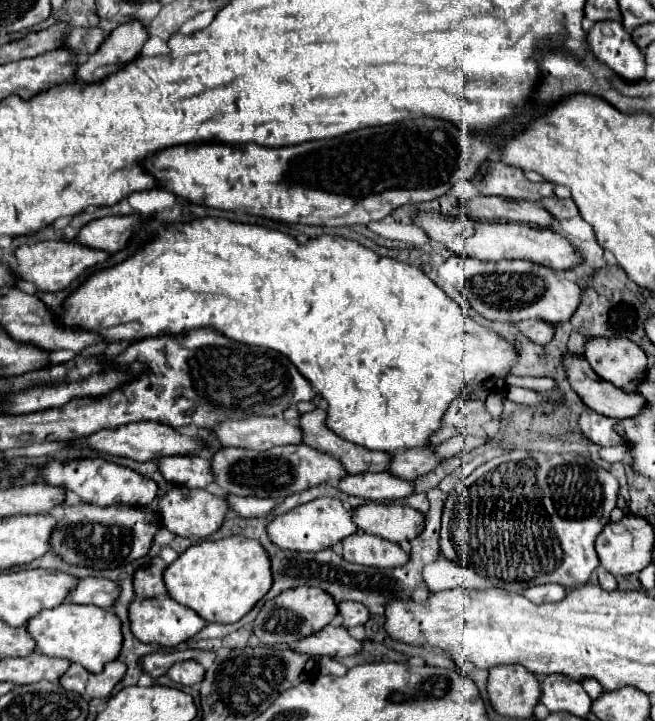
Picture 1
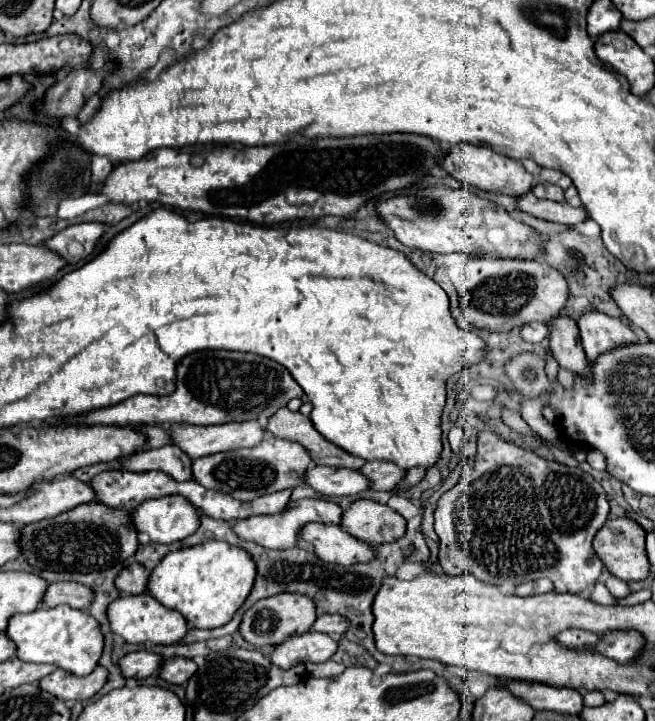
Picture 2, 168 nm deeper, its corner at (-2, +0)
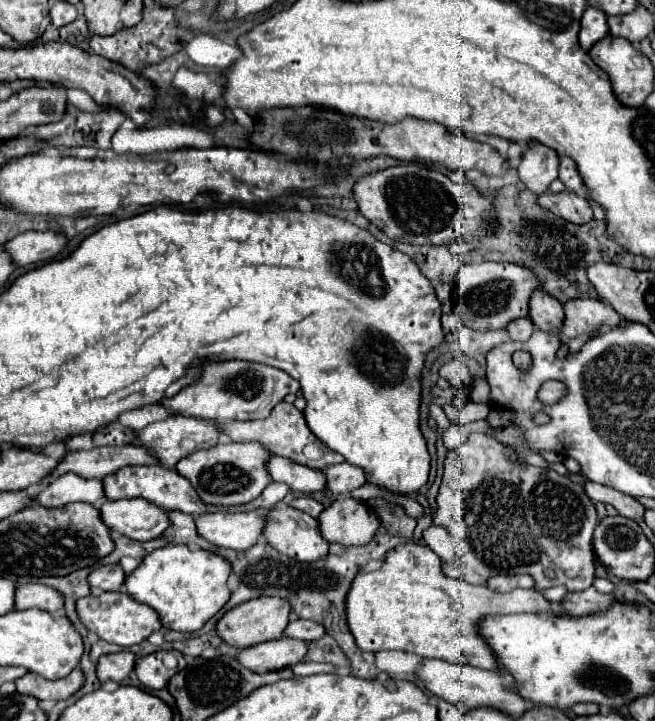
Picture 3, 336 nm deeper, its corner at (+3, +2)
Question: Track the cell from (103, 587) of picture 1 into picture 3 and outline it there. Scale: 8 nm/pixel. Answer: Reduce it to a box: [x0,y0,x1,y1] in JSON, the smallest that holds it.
[15,584,63,612]

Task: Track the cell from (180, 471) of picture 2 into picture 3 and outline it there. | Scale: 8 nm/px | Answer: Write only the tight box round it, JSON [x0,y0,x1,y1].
[51,446,157,480]

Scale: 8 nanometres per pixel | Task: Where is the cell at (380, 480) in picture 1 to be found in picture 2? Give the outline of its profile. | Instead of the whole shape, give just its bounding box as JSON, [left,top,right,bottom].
[306,466,370,496]

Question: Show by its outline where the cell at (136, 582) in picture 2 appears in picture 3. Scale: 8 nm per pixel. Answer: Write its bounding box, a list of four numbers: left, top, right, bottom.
[89,564,125,590]

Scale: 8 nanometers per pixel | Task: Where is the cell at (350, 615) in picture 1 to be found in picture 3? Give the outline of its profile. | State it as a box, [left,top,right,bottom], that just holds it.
[283,620,325,642]

